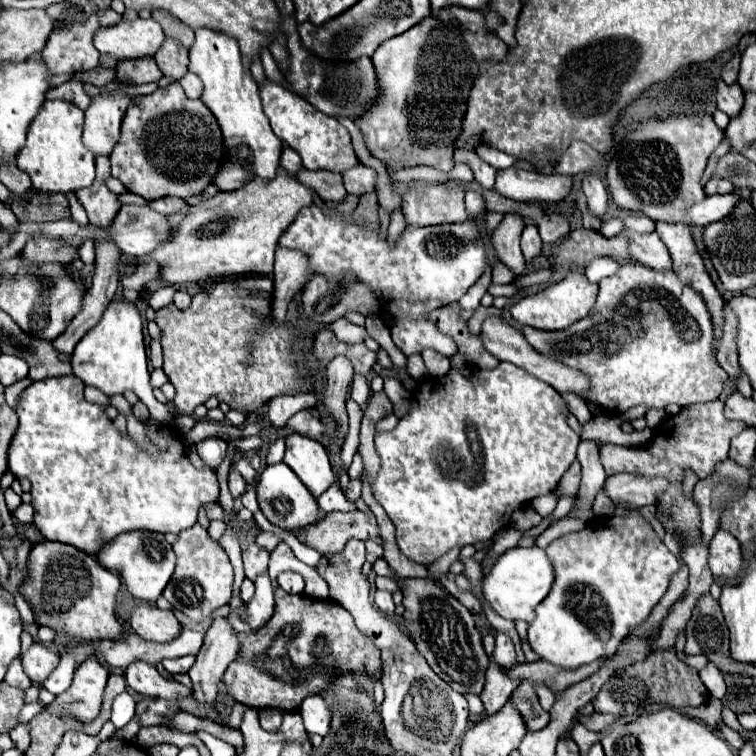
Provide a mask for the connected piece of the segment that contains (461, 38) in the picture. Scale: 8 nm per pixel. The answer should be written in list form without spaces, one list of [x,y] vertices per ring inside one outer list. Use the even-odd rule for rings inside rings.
[[[462,7],[444,9],[438,17],[430,15],[420,25],[414,25],[414,29],[408,29],[406,33],[384,41],[372,57],[380,87],[378,97],[368,105],[368,109],[360,117],[354,119],[354,123],[364,135],[368,151],[382,161],[390,175],[416,165],[430,165],[448,173],[454,167],[456,149],[452,145],[462,135],[462,121],[466,115],[468,95],[480,71],[480,63],[500,63],[506,59],[506,55],[508,47],[504,45],[504,41],[486,33],[484,15],[480,11],[470,11]]]

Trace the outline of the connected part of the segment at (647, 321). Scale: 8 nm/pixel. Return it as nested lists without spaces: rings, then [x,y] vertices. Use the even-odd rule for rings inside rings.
[[[634,261],[624,263],[616,275],[600,281],[600,293],[588,317],[562,331],[522,327],[522,335],[538,353],[582,371],[590,381],[584,399],[610,413],[624,413],[636,405],[644,405],[646,409],[666,409],[670,403],[686,407],[692,403],[716,401],[728,379],[724,369],[710,361],[712,325],[702,297],[688,285],[682,285],[674,271],[656,271]]]

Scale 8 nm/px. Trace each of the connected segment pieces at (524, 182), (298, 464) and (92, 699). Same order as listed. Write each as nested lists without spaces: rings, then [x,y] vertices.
[[[516,167],[500,169],[496,173],[494,191],[512,201],[562,201],[572,187],[572,177],[558,173],[542,175],[538,171],[524,171]]]
[[[290,433],[286,437],[284,463],[298,475],[314,497],[320,497],[334,483],[326,449],[318,441],[300,433]]]
[[[90,657],[90,663],[82,663],[76,669],[70,689],[66,689],[46,709],[56,713],[68,711],[80,721],[92,721],[102,705],[102,693],[108,683],[108,677],[110,671],[102,663],[98,663],[96,657]]]

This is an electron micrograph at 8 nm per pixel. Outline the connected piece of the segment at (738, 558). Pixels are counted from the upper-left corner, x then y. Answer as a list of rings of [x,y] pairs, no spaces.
[[[718,529],[714,539],[710,541],[710,557],[708,557],[708,565],[714,577],[716,579],[726,577],[731,580],[738,578],[743,562],[738,539],[730,531]]]

